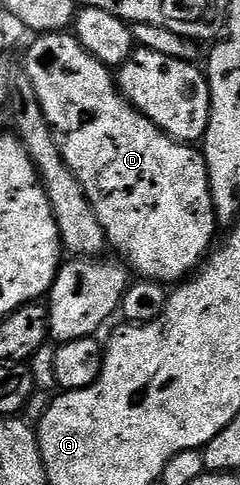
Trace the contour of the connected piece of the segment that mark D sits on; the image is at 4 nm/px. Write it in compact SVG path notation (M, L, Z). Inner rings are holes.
M71 33L41 34L31 40L33 41L32 47L29 48L28 55L24 58L23 73L30 80L30 84L34 84L34 92L38 92L38 104L42 104L42 112L52 126L52 132L56 136L56 143L60 146L62 156L70 169L78 176L78 180L98 216L98 224L102 224L102 228L106 232L109 247L113 251L116 249L121 254L117 255L123 259L129 271L136 273L137 270L140 273L137 275L141 279L165 284L176 284L187 279L207 259L214 246L212 237L218 233L216 209L212 203L212 193L208 187L208 169L204 163L203 153L195 145L180 142L177 138L171 138L165 130L158 129L142 112L135 110L128 103L128 99L120 93L120 87L113 71L109 67L103 66L94 56L90 56L90 52L86 52L80 46L79 40Z

